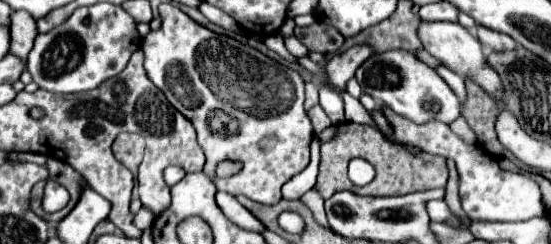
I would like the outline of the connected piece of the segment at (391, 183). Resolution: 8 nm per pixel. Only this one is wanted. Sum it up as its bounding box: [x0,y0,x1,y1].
[313,123,447,199]

